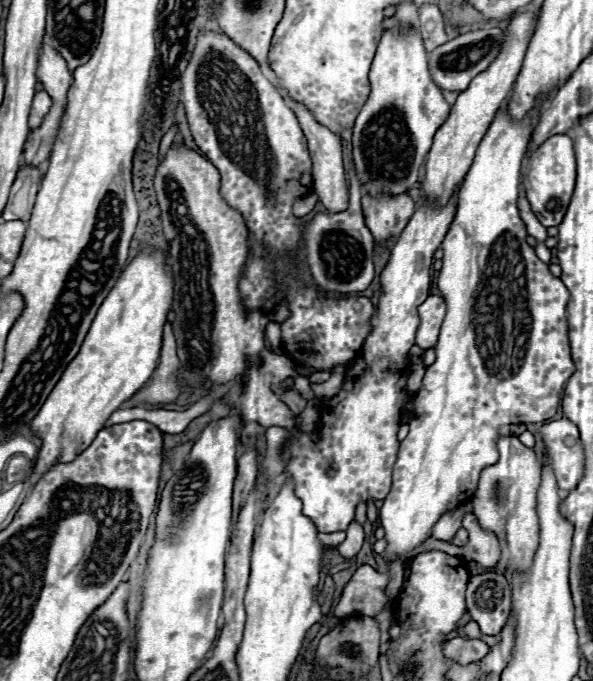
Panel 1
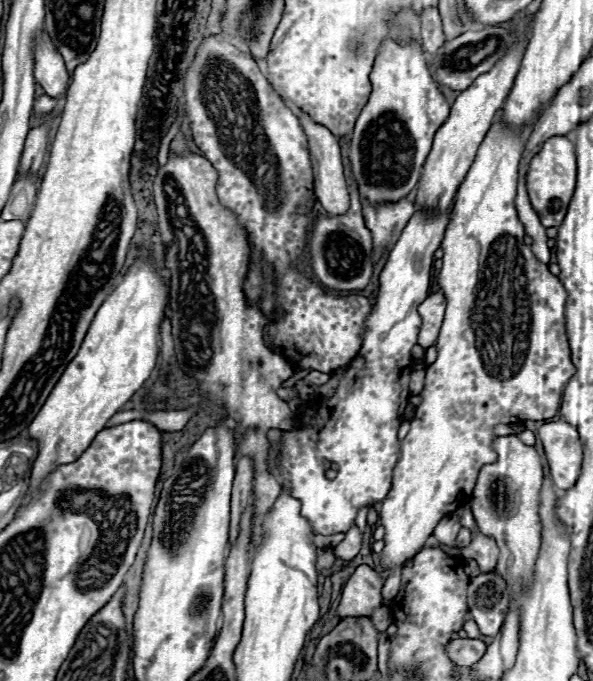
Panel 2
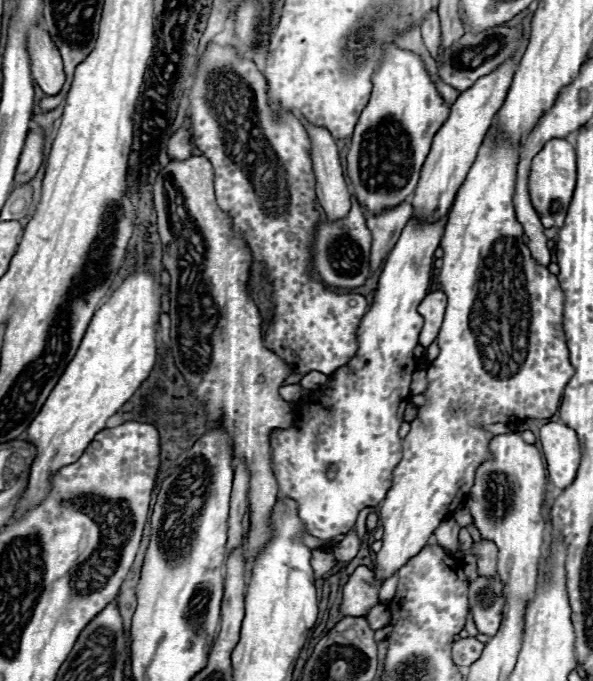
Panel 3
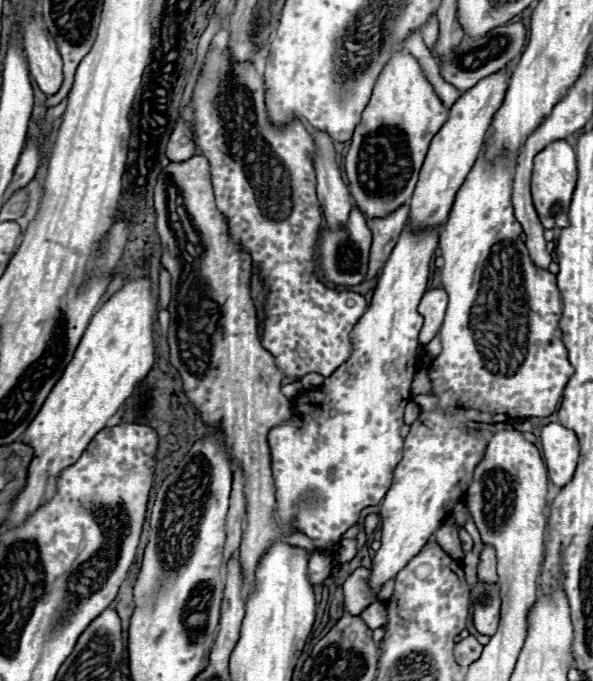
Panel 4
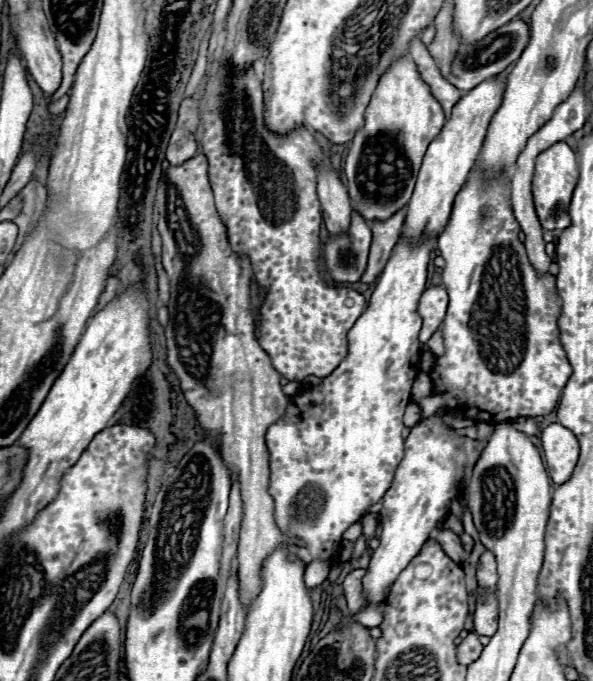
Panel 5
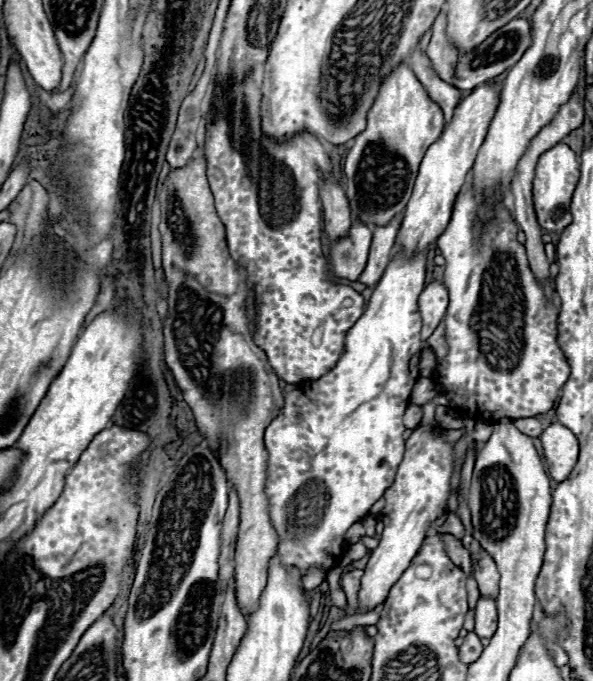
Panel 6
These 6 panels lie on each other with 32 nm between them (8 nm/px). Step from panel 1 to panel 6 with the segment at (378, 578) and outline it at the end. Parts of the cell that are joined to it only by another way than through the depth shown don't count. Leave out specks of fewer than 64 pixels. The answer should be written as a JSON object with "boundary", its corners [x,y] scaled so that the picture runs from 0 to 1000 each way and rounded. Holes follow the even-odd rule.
{"boundary":[[[590,837],[580,843],[577,849],[577,863],[583,869],[587,878],[587,890],[597,896],[604,887],[604,863],[607,863],[607,849],[610,849],[614,837]]]}

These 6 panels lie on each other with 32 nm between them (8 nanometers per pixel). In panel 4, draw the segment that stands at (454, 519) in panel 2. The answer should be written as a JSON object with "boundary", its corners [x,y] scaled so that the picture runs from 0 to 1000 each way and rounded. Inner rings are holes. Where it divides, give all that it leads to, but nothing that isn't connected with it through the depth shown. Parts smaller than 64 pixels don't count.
{"boundary":[[[745,769],[739,778],[735,778],[735,796],[755,811],[755,816],[762,816],[762,822],[769,825],[779,825],[782,822],[782,811],[779,811],[779,802],[776,802],[776,790],[772,790],[772,778],[759,769]]]}

